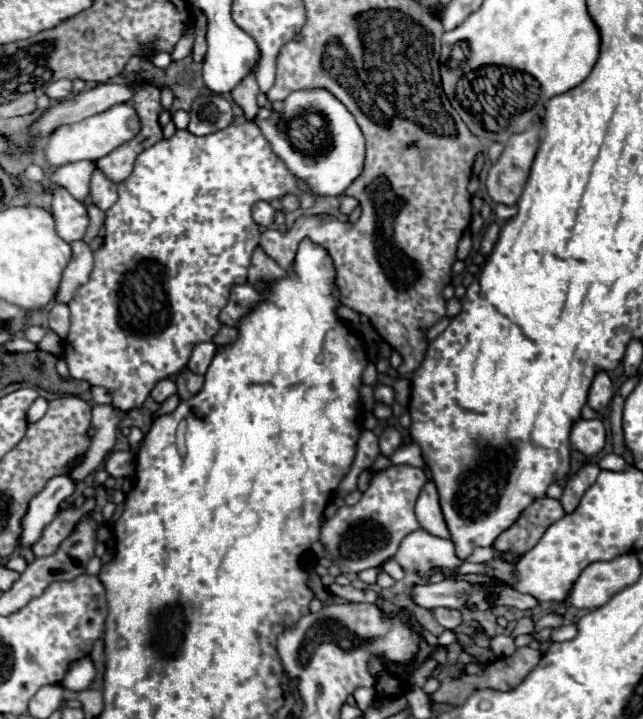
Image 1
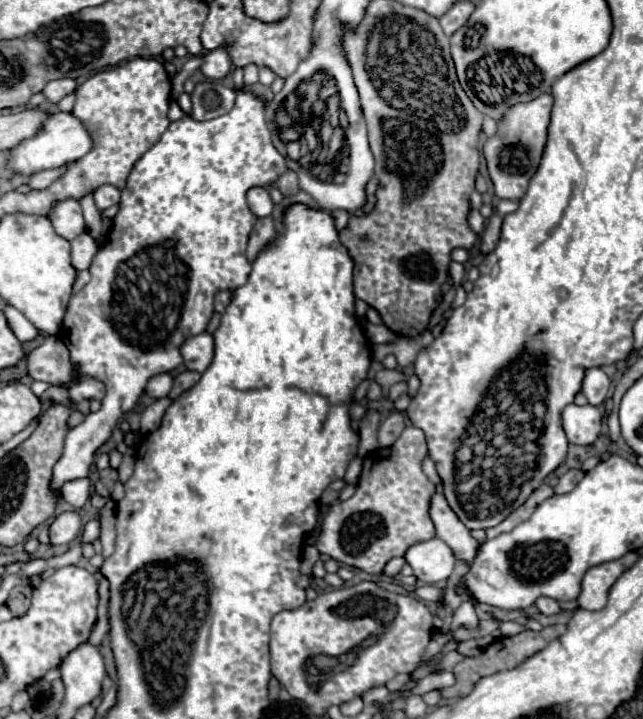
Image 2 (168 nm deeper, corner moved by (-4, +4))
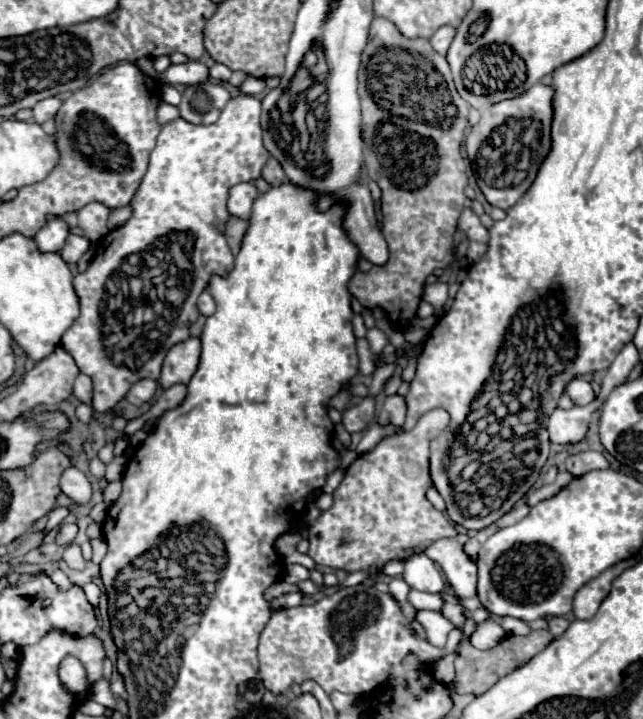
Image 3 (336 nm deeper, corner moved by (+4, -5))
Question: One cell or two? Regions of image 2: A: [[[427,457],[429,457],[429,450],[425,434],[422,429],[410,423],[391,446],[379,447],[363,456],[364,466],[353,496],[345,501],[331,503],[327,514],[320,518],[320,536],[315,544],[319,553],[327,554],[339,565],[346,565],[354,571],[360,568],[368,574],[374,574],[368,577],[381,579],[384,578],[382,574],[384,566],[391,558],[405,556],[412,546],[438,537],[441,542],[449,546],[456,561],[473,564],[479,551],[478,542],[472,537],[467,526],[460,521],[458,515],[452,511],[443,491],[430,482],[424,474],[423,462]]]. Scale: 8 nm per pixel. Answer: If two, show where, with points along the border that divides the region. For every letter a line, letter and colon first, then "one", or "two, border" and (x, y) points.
A: two, border (438, 488), (430, 499), (429, 507), (429, 516), (432, 520), (435, 536)

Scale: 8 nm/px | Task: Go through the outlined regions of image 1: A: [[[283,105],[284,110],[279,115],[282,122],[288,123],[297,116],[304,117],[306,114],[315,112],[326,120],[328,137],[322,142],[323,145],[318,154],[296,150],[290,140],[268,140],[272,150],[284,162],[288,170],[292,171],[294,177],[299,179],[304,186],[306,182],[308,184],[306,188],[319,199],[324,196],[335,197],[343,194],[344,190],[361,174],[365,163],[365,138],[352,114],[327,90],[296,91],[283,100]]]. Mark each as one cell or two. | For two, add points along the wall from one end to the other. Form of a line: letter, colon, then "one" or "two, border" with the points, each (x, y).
A: one

